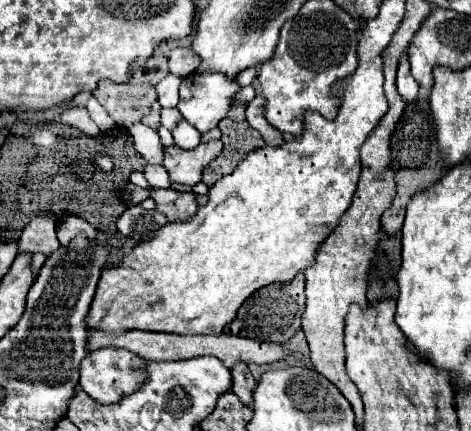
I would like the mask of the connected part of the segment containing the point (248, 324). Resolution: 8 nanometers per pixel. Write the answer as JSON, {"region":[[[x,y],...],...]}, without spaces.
{"region":[[[294,279],[290,283],[272,283],[268,287],[258,289],[242,303],[242,307],[238,309],[238,317],[226,327],[226,333],[256,341],[286,343],[300,329],[302,311],[304,311],[304,279],[302,283],[294,283]]]}

